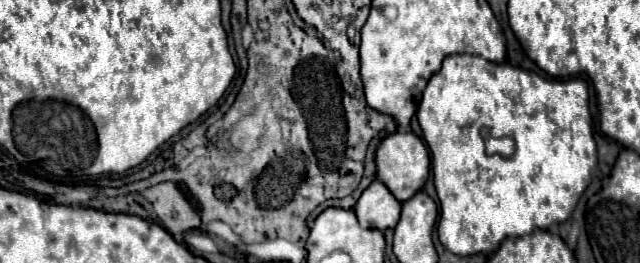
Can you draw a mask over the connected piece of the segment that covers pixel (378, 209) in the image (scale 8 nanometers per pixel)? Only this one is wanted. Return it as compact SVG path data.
M373 180L369 184L369 188L361 194L353 210L359 218L361 228L387 230L395 228L401 218L401 202L397 202L387 190L387 186L379 180Z

